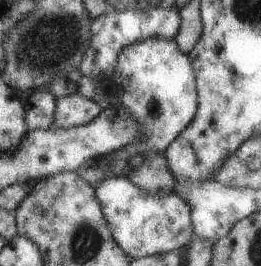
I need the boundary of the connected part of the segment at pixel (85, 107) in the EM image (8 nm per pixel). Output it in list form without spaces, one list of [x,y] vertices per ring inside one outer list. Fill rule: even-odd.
[[[78,93],[56,99],[54,122],[51,128],[69,129],[92,122],[103,109],[94,100]]]

